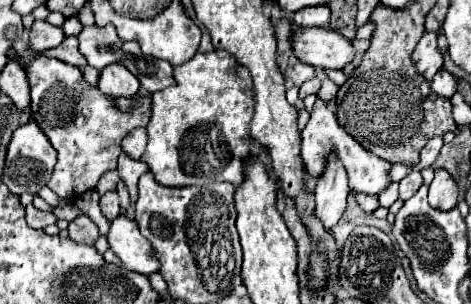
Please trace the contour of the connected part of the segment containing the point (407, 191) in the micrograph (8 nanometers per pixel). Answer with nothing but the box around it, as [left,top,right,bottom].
[399,170,423,200]

